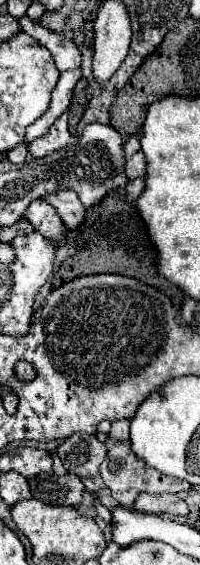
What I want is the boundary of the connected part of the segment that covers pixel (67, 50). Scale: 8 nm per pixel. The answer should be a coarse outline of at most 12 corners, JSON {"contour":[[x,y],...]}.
{"contour":[[19,18],[21,30],[39,40],[55,66],[75,70],[81,50],[65,36]]}

